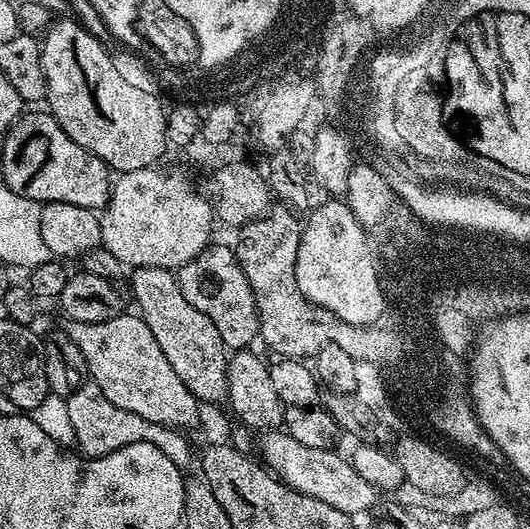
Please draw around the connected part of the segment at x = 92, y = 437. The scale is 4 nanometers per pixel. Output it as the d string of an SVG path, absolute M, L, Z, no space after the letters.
M88 380L73 395L67 398L69 419L72 420L75 442L85 457L104 457L129 443L151 442L169 456L175 466L186 470L191 463L191 449L180 430L165 428L163 425L149 423L147 419L124 411L110 403L94 381Z

